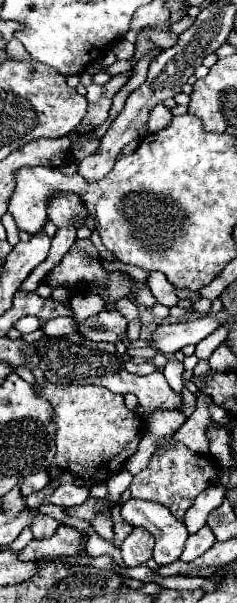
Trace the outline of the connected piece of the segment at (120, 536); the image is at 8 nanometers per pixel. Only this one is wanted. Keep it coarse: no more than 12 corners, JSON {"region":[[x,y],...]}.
{"region":[[120,505],[112,508],[114,546],[133,531],[120,514]]}

